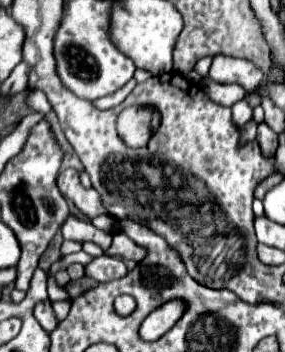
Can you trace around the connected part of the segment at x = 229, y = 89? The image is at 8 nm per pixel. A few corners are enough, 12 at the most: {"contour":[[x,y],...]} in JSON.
{"contour":[[207,76],[199,82],[205,94],[223,106],[245,96],[237,84],[217,84]]}

